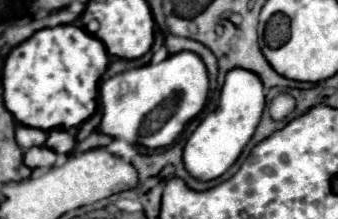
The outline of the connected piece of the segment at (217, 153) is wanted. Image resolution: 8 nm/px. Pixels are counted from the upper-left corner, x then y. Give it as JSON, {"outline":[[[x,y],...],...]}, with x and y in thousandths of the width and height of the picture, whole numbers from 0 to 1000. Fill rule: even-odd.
{"outline":[[[689,311],[666,347],[666,384],[654,402],[648,484],[607,530],[607,548],[583,575],[541,685],[547,767],[589,822],[630,822],[666,795],[707,703],[719,694],[725,658],[743,639],[772,521],[784,502],[784,393],[772,356],[725,311]]]}

